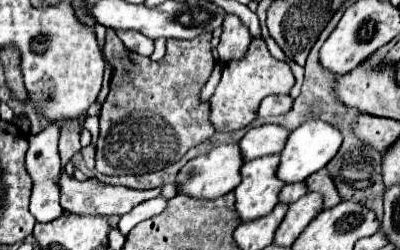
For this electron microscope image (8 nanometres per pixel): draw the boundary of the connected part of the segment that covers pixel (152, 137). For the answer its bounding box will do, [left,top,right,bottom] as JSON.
[96,29,214,175]

